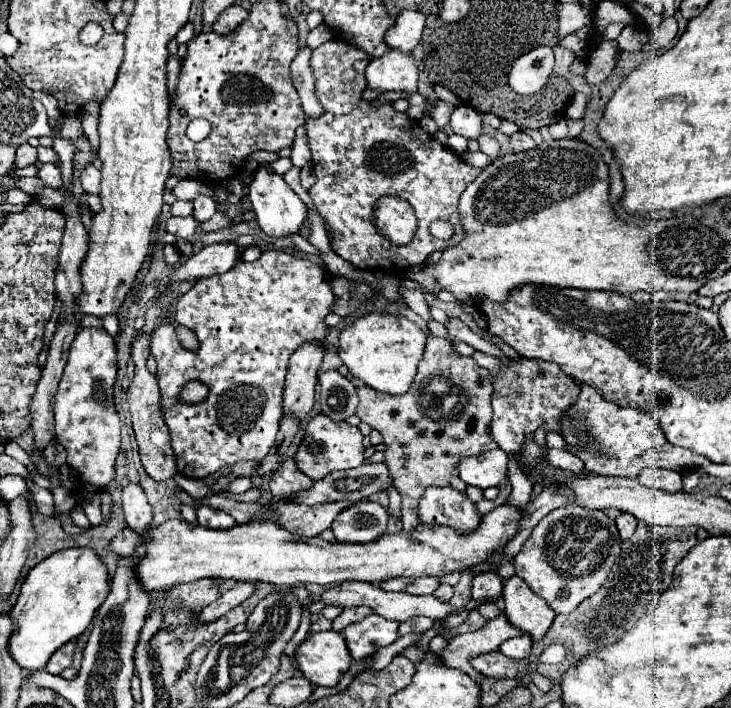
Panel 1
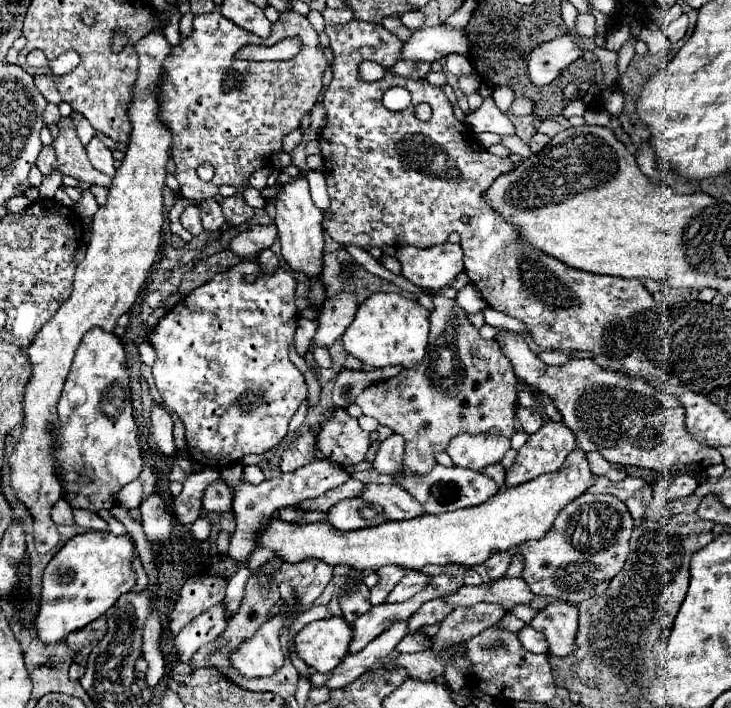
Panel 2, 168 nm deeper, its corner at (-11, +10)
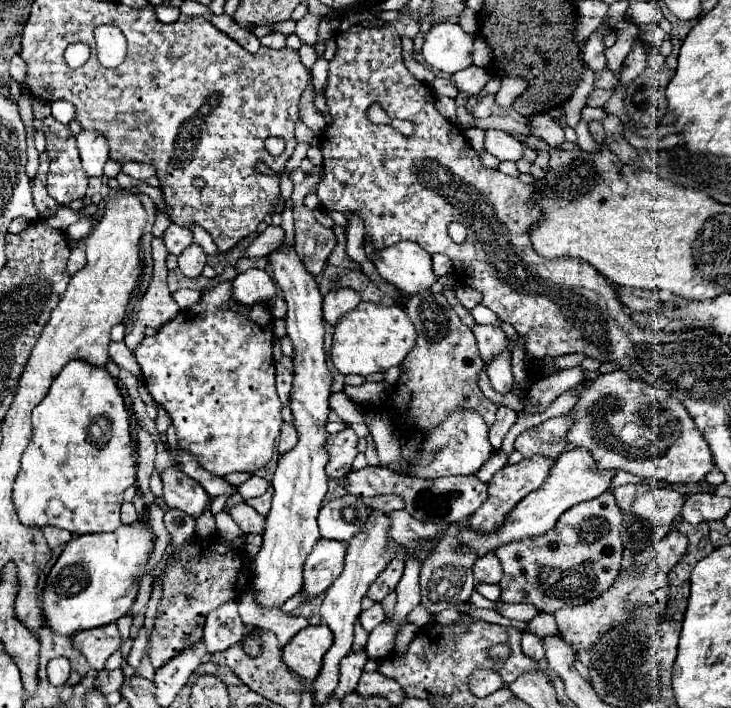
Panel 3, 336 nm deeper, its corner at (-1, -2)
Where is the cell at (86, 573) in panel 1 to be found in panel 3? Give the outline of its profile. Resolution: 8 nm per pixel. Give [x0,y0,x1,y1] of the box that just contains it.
[42,522,152,636]

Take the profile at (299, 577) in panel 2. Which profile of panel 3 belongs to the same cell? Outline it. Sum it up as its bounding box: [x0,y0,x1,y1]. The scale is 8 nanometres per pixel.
[302,540,346,600]

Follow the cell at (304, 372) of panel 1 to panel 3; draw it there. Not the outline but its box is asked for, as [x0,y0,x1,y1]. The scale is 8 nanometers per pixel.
[322,288,360,326]

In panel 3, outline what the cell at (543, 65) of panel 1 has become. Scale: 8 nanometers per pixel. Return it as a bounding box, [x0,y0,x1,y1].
[580,24,608,72]

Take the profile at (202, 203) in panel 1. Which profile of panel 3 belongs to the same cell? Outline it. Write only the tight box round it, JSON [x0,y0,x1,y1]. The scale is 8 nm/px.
[178,244,206,278]

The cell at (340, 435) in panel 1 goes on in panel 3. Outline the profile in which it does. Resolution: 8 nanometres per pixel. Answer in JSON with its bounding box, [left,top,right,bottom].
[324,426,358,478]

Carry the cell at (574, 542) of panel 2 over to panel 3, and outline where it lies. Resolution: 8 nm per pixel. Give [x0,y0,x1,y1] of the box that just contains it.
[494,492,622,614]

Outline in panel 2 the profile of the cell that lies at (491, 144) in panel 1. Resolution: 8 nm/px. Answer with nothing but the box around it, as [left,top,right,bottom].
[502,136,532,158]

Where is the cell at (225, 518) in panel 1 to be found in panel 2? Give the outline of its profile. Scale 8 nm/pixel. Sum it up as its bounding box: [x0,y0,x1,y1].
[202,480,232,512]

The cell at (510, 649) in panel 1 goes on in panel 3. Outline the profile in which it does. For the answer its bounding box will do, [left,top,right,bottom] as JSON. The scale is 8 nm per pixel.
[522,632,544,660]

